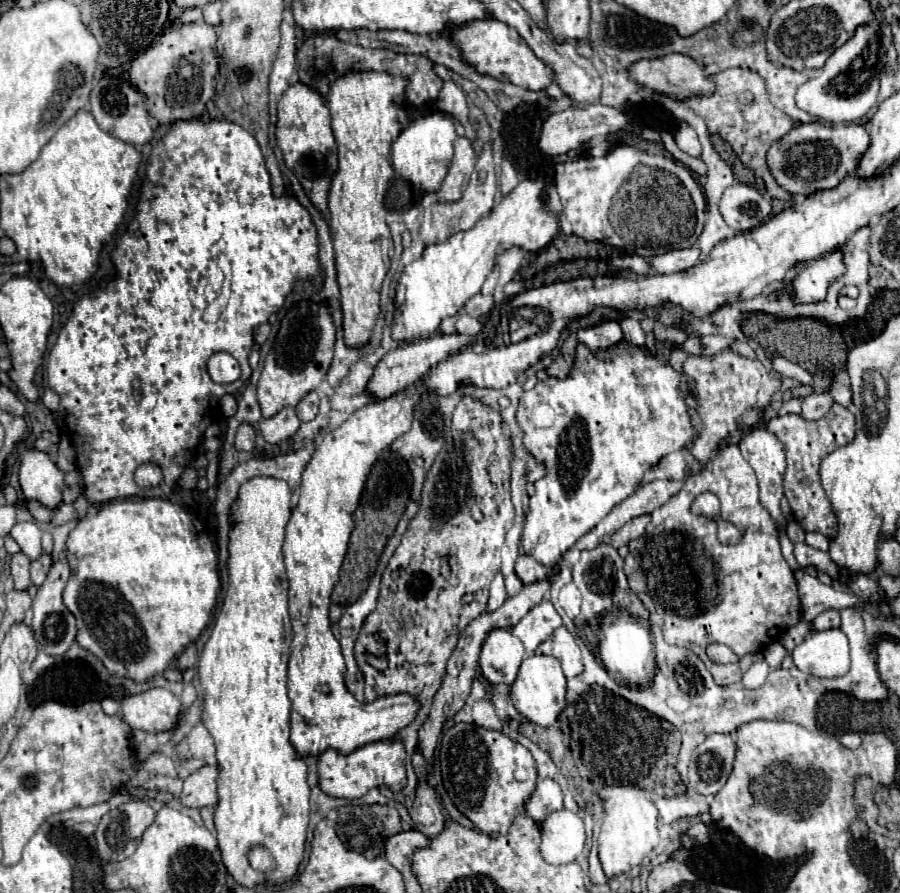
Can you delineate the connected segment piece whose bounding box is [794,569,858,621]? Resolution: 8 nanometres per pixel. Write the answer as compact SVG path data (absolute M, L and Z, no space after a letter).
M802 569L794 571L794 575L796 575L796 583L798 583L804 621L816 619L818 613L822 613L824 609L832 607L832 609L841 610L855 605L858 601L858 597L853 593L832 585L825 585Z

